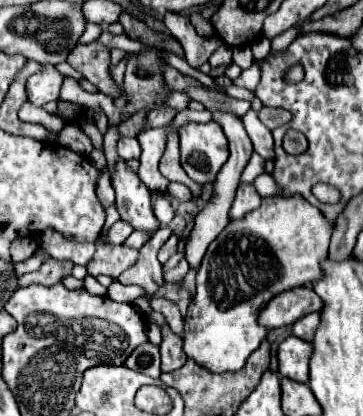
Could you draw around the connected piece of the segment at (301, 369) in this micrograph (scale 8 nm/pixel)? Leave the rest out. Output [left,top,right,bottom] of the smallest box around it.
[278,337,312,383]

